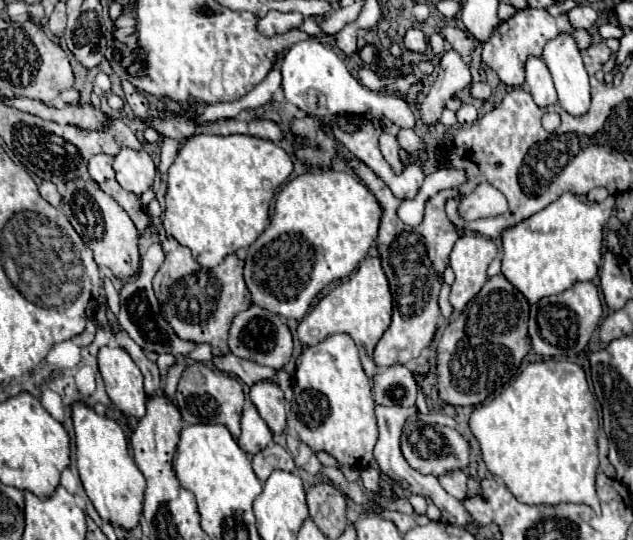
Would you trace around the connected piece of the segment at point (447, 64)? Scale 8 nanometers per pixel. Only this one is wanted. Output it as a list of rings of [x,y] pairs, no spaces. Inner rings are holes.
[[[455,49],[445,51],[441,57],[441,63],[439,63],[437,79],[435,79],[427,99],[421,103],[423,121],[435,123],[441,117],[445,101],[459,95],[471,83],[471,73],[469,73],[467,65],[463,63],[461,55]]]

